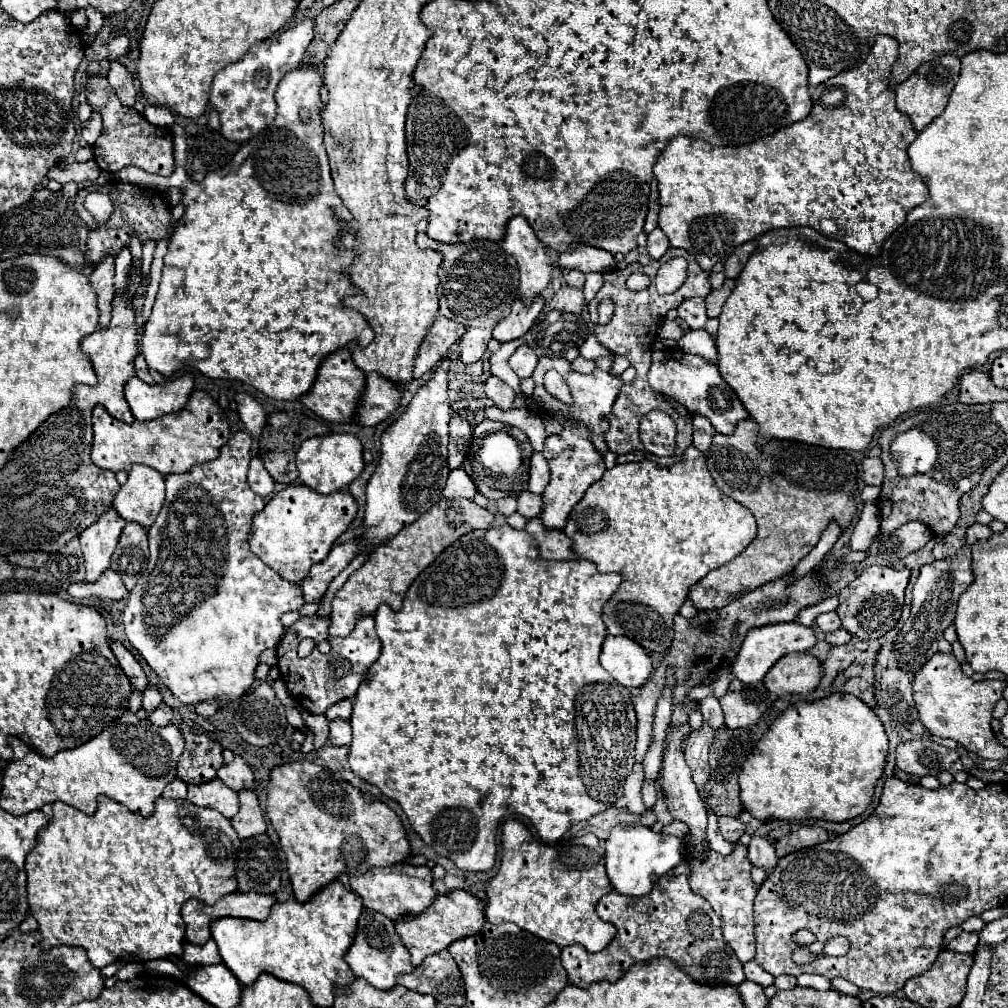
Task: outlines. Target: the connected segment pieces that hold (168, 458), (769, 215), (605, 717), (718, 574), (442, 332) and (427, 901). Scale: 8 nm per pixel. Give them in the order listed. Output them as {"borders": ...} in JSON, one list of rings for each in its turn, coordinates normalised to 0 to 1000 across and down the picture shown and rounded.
{"borders":[[[[200,387],[192,389],[179,409],[159,413],[149,419],[125,421],[113,417],[105,405],[95,403],[91,411],[93,419],[93,438],[91,438],[91,458],[101,466],[123,466],[129,468],[133,460],[145,460],[157,466],[161,472],[181,470],[192,464],[192,460],[202,460],[216,454],[216,446],[228,437],[226,417],[220,413],[216,401]]],[[[869,36],[869,44],[865,46],[863,50],[863,56],[859,58],[859,62],[847,69],[841,69],[841,71],[833,71],[831,75],[819,79],[817,83],[813,85],[806,85],[804,91],[806,91],[806,101],[808,101],[808,107],[804,111],[804,115],[796,121],[790,121],[778,129],[772,129],[770,133],[766,135],[760,135],[760,137],[754,137],[746,143],[740,143],[740,145],[732,145],[732,147],[724,147],[724,145],[706,145],[694,137],[681,137],[681,135],[673,135],[669,137],[661,149],[657,151],[657,155],[653,157],[651,165],[649,165],[649,173],[653,177],[653,188],[655,188],[655,202],[657,202],[657,208],[655,208],[655,216],[653,216],[653,222],[655,226],[661,230],[663,238],[665,238],[665,244],[667,246],[679,246],[681,250],[685,250],[692,262],[698,266],[698,268],[704,268],[710,260],[714,258],[720,258],[720,254],[724,254],[724,250],[742,240],[742,238],[748,238],[752,234],[756,234],[758,230],[764,230],[764,228],[770,228],[770,226],[786,226],[786,224],[804,224],[808,228],[813,228],[820,234],[827,232],[827,236],[831,234],[841,246],[853,250],[853,252],[861,252],[861,254],[869,254],[875,246],[875,240],[891,226],[895,224],[895,220],[899,218],[899,212],[917,202],[921,198],[921,187],[917,183],[917,179],[903,167],[903,157],[901,157],[901,145],[909,139],[909,129],[907,125],[903,123],[903,117],[895,111],[889,109],[889,103],[887,103],[887,91],[883,89],[883,67],[885,67],[885,62],[889,60],[891,56],[891,43],[889,40],[882,36]]],[[[504,520],[500,522],[490,522],[490,524],[484,524],[484,526],[468,526],[464,530],[460,530],[458,534],[454,534],[450,540],[446,540],[423,565],[419,565],[415,569],[415,573],[409,577],[409,581],[405,583],[403,591],[401,591],[401,599],[395,607],[389,607],[383,599],[379,599],[373,607],[373,627],[379,635],[379,649],[377,653],[367,661],[365,669],[363,669],[363,675],[361,679],[355,683],[355,688],[351,692],[351,706],[347,711],[347,718],[349,721],[349,734],[346,740],[347,746],[345,746],[345,756],[347,756],[347,764],[357,770],[359,774],[371,778],[377,782],[377,786],[381,790],[385,790],[387,794],[393,794],[401,808],[405,810],[409,821],[417,827],[417,831],[429,839],[437,849],[448,853],[454,861],[458,863],[466,863],[466,865],[484,865],[488,859],[490,859],[490,853],[492,853],[492,823],[496,819],[496,813],[500,810],[510,810],[510,808],[516,808],[516,810],[522,810],[528,813],[528,817],[532,819],[536,831],[544,837],[548,835],[554,835],[560,829],[560,827],[573,815],[579,815],[587,810],[591,810],[593,806],[601,804],[601,802],[607,802],[613,798],[613,794],[617,792],[617,780],[619,780],[619,774],[623,772],[623,768],[627,766],[627,760],[629,760],[629,740],[631,740],[631,706],[629,706],[629,700],[627,700],[627,688],[625,685],[621,685],[621,681],[613,679],[593,657],[593,651],[595,651],[595,643],[597,643],[597,637],[601,633],[601,623],[599,623],[599,617],[597,617],[597,603],[601,601],[601,597],[605,595],[605,591],[613,585],[617,573],[615,569],[595,569],[591,565],[591,562],[585,558],[585,556],[565,556],[565,558],[548,558],[548,556],[538,556],[534,552],[534,540],[530,540],[530,536],[526,536],[526,530],[522,526],[510,526],[506,524]]],[[[736,417],[730,423],[728,431],[724,433],[710,431],[700,450],[702,466],[710,482],[720,492],[728,494],[730,498],[734,498],[748,510],[752,518],[752,532],[734,552],[730,552],[720,562],[706,565],[685,585],[683,593],[692,605],[718,603],[726,595],[734,593],[736,589],[742,589],[756,579],[768,577],[784,569],[790,563],[790,560],[812,540],[815,528],[821,524],[823,518],[829,518],[833,526],[837,526],[839,522],[843,522],[843,518],[849,512],[847,490],[849,490],[849,480],[851,480],[851,462],[841,448],[804,442],[796,438],[784,438],[784,437],[764,437],[760,444],[754,446],[750,442],[750,435],[752,435],[752,421],[748,417]]],[[[435,313],[415,345],[415,353],[411,357],[411,375],[417,375],[421,369],[429,367],[442,353],[448,341],[458,335],[460,327],[462,325],[458,325],[458,321]]],[[[391,857],[381,861],[369,861],[359,869],[347,869],[349,883],[361,893],[361,899],[381,907],[383,911],[395,915],[403,909],[417,909],[427,897],[431,897],[435,885],[431,881],[431,869],[425,859]]]]}

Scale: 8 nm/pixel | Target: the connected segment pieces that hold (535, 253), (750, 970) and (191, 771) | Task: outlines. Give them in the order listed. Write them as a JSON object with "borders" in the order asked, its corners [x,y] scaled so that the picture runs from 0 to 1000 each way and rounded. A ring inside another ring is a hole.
{"borders":[[[[512,214],[504,220],[502,236],[498,238],[498,246],[508,252],[514,260],[516,268],[516,294],[518,300],[528,300],[530,294],[546,282],[548,278],[548,258],[542,250],[542,244],[532,236],[530,228],[522,220],[522,216]]],[[[748,952],[738,956],[738,966],[740,966],[740,972],[752,974],[754,978],[764,978],[768,974],[768,968],[764,968],[760,962],[756,962]]],[[[183,728],[183,736],[185,736],[185,740],[177,754],[177,764],[175,764],[177,772],[181,772],[181,776],[185,776],[185,778],[200,778],[200,776],[212,774],[216,762],[222,760],[220,740],[202,728]]]]}

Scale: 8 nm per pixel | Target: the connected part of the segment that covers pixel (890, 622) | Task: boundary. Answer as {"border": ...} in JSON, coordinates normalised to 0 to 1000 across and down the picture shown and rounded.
{"border":[[[879,562],[857,563],[857,567],[847,577],[843,577],[831,591],[833,599],[829,603],[829,609],[835,615],[835,623],[855,635],[877,631],[893,615],[893,607],[897,601],[897,585],[901,575],[903,575],[901,563],[897,565],[887,565]]]}

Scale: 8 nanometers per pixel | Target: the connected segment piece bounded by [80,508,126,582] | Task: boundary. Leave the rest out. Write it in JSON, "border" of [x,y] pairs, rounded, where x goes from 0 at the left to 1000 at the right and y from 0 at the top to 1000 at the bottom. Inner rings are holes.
{"border":[[[109,504],[97,518],[79,530],[81,550],[85,556],[85,577],[95,577],[101,567],[109,563],[109,554],[115,546],[123,520],[125,518],[113,508],[113,504]]]}

